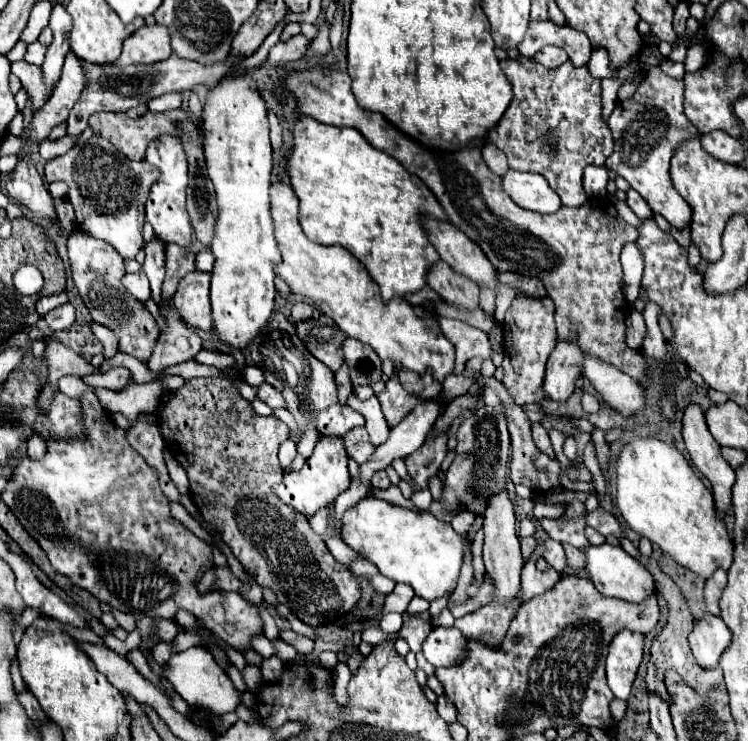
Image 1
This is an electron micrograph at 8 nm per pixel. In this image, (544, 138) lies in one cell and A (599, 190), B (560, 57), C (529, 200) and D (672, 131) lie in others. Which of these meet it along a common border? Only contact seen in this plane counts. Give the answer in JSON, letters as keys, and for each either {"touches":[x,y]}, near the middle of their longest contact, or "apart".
{"A":{"touches":[582,183]},"B":{"touches":[558,66]},"C":{"touches":[544,179]},"D":{"touches":[612,139]}}

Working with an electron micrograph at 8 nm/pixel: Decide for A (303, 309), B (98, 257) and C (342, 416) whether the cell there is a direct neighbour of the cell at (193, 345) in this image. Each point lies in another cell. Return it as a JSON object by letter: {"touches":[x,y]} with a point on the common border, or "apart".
{"A":"apart","B":{"touches":[154,346]},"C":"apart"}

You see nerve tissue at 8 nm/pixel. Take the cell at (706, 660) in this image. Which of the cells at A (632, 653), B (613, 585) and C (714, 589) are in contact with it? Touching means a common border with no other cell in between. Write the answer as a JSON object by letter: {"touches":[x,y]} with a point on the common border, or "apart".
{"A":"apart","B":"apart","C":{"touches":[712,614]}}

